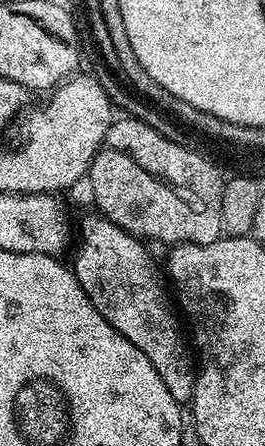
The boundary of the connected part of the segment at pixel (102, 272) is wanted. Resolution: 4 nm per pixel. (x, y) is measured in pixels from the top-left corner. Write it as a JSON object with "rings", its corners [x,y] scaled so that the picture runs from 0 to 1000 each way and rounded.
{"rings":[[[347,482],[306,493],[306,540],[291,547],[291,567],[268,581],[298,641],[313,641],[321,664],[343,668],[358,695],[404,713],[415,731],[483,758],[513,780],[540,785],[540,794],[555,794],[555,812],[585,821],[645,892],[672,901],[725,899],[747,818],[702,747],[694,753],[668,729],[672,702],[645,679],[611,603],[608,610],[592,603],[589,587],[547,567],[551,549],[521,531],[434,507],[434,498],[400,484]]]}

